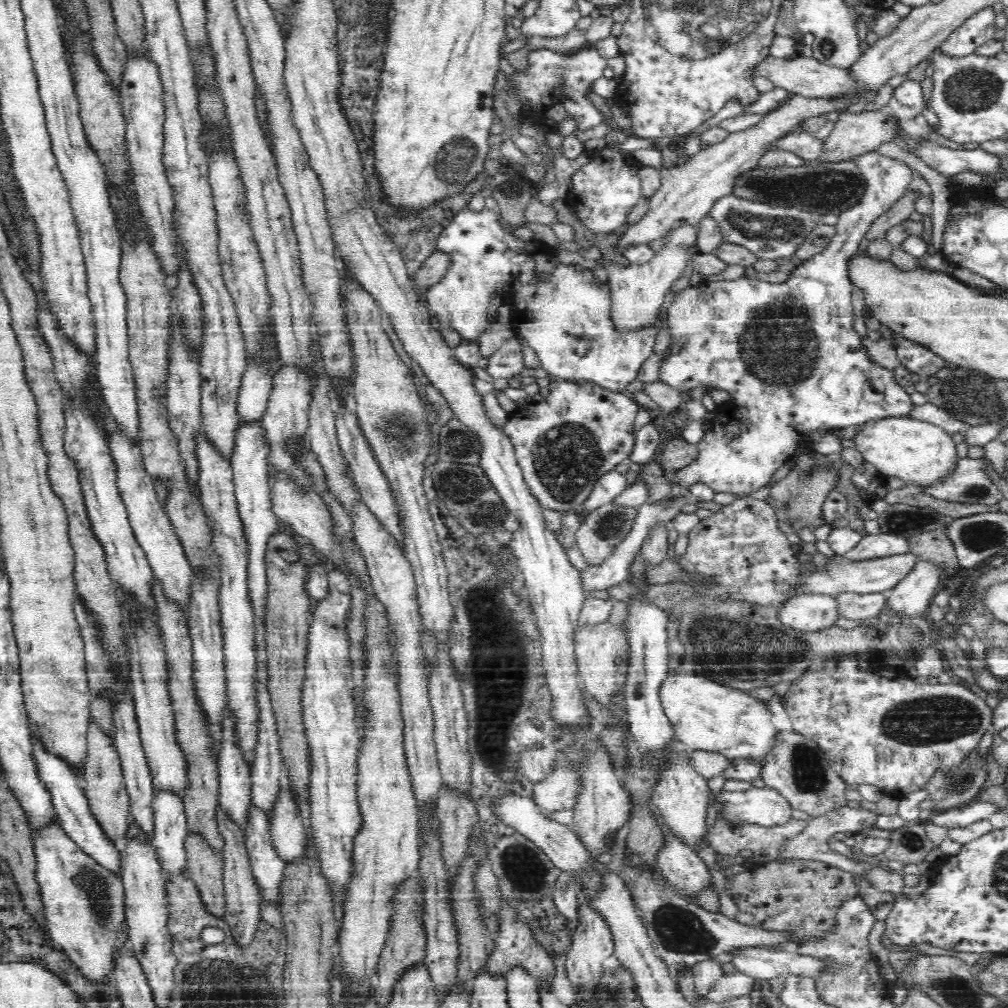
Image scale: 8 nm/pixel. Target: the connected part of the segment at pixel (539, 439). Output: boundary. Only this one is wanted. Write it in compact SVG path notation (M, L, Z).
M562 380L552 381L550 383L549 390L550 396L546 400L539 403L530 403L528 406L524 406L523 408L519 406L515 411L511 412L508 422L505 424L505 427L502 428L502 431L513 448L516 465L518 465L520 470L522 470L526 488L528 489L530 496L532 496L532 498L538 503L538 506L542 508L543 511L557 510L561 514L565 514L570 511L582 511L584 505L586 504L586 500L589 499L592 489L594 489L594 486L598 481L598 478L600 478L602 474L614 470L618 463L624 461L630 454L635 441L632 424L634 424L636 416L639 414L642 407L638 406L638 404L634 402L632 396L627 392L614 392L608 388L604 388L602 385L589 384L585 386L578 386Z

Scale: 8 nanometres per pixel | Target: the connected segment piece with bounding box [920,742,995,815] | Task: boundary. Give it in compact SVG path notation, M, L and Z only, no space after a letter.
M992 742L985 749L982 749L979 744L971 748L957 765L937 768L927 783L924 783L920 788L925 792L927 799L934 804L931 809L932 815L948 813L950 810L966 807L970 802L977 801L982 790L986 788L990 766L994 764Z

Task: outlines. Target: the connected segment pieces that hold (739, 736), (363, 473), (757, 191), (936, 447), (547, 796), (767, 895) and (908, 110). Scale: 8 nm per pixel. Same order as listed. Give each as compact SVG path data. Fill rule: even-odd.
M670 670L669 680L662 684L660 700L674 734L689 751L718 751L729 759L754 760L762 767L766 756L782 744L781 731L772 724L771 706L748 692L700 675Z
M338 408L335 411L336 421L335 427L337 430L337 441L343 452L343 457L349 467L349 472L353 476L355 485L358 487L361 499L366 503L366 506L398 537L401 542L401 530L397 519L397 514L394 508L392 495L388 488L386 478L380 473L378 465L375 464L374 457L371 455L370 449L367 447L366 441L363 439L362 433L359 431L357 420L351 408Z
M856 161L842 164L816 164L816 166L780 168L770 172L750 170L738 179L734 195L759 203L786 205L806 209L818 215L841 213L858 204L864 196L867 182Z
M908 416L889 417L865 424L855 436L856 447L866 461L878 468L885 478L902 480L905 485L930 489L945 484L958 470L961 456L958 445L946 429L912 420Z
M561 759L544 780L533 783L531 798L540 811L559 813L572 809L576 800L576 789L577 782L569 770L567 759Z
M786 861L782 864L772 862L756 866L755 869L747 868L734 874L732 882L726 884L724 890L730 896L730 900L736 904L735 919L738 922L768 930L796 929L795 944L832 928L839 904L859 897L859 887L852 874L817 861Z
M908 77L902 84L894 88L889 105L894 116L900 120L914 119L924 110L922 97L922 84L920 84L920 81Z

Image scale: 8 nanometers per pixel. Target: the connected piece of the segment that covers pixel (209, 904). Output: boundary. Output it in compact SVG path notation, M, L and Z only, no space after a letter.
M189 830L184 840L184 849L186 855L186 870L196 887L200 890L202 899L206 901L206 910L216 915L222 915L225 911L225 891L223 888L223 869L224 860L223 852L214 849L204 833L193 832Z

